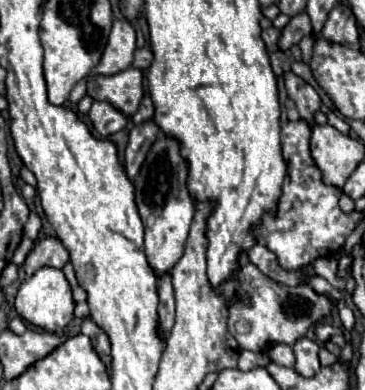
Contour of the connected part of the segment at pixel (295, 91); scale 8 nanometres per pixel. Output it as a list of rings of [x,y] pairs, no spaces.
[[[293,72],[285,74],[285,88],[287,88],[289,98],[295,100],[301,120],[307,122],[309,126],[313,126],[315,124],[313,116],[321,108],[321,100],[319,100],[317,92],[307,82],[301,82],[301,78],[297,78]]]

